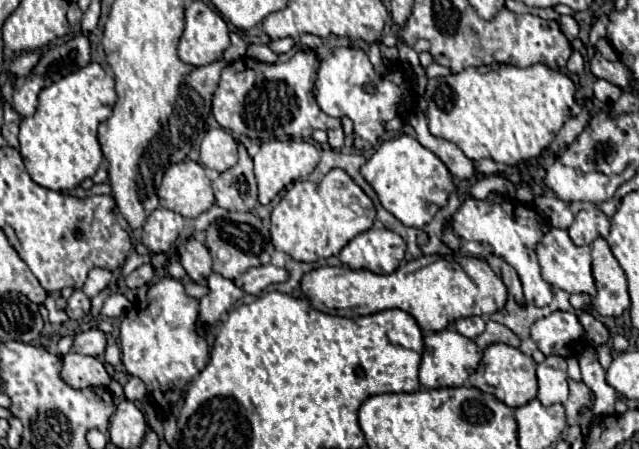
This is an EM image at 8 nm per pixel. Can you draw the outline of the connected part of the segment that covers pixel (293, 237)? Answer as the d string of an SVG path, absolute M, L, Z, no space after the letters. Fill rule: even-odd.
M333 168L321 182L295 182L271 212L271 240L275 250L293 256L299 262L317 262L341 252L357 234L369 230L375 220L371 198L343 172Z

